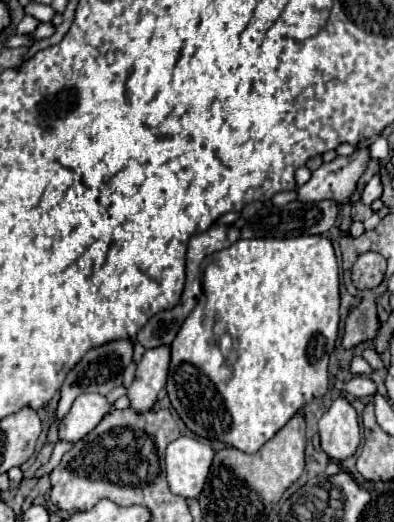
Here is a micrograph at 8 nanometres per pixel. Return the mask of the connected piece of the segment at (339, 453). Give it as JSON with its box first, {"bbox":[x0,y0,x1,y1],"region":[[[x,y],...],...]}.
{"bbox":[318,398,360,462],"region":[[[336,398],[330,406],[330,410],[318,420],[318,430],[320,430],[320,440],[322,440],[322,450],[336,462],[342,462],[344,458],[350,458],[358,444],[360,444],[360,426],[358,426],[358,414],[352,408],[352,404],[346,398]]]}

